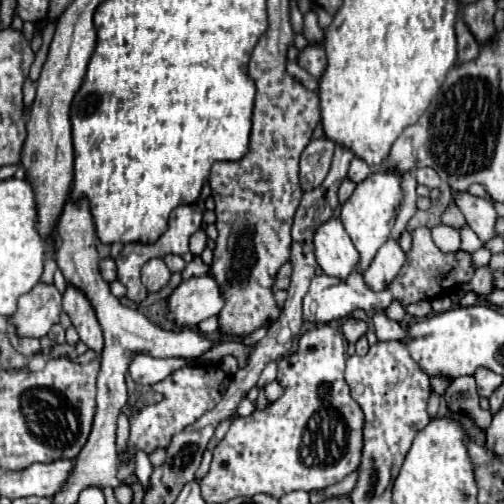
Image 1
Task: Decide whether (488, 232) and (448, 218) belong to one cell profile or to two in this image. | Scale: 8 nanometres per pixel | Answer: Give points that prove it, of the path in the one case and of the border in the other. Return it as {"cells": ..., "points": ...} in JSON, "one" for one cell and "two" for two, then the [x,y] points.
{"cells":"two","points":[[452,202],[455,202],[455,205],[458,206],[458,208],[461,210],[463,217],[466,218],[466,225]]}

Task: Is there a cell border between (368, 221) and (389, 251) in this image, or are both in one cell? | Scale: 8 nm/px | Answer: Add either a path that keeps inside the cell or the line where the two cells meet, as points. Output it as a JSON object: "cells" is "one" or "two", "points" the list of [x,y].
{"cells":"two","points":[[362,272],[369,268],[379,247],[391,237]]}

